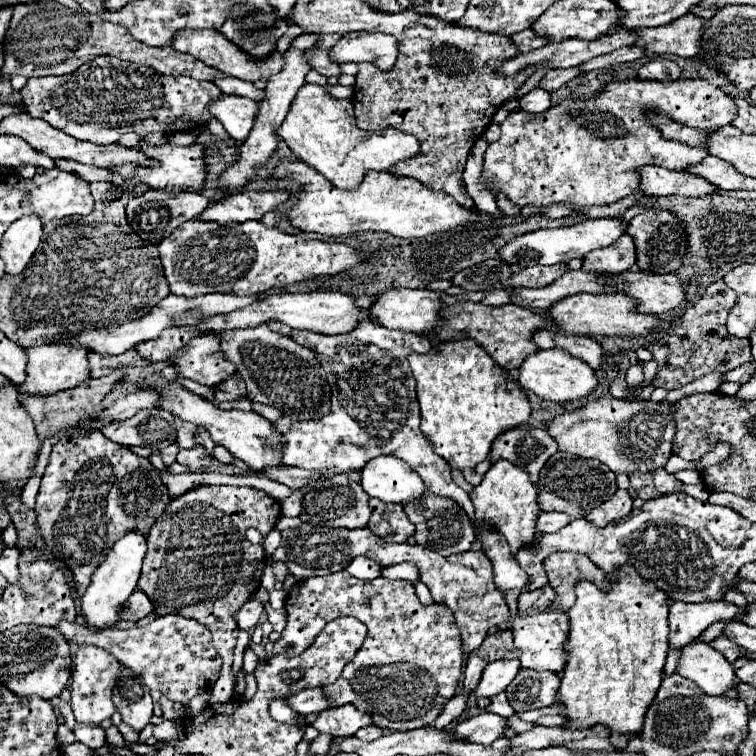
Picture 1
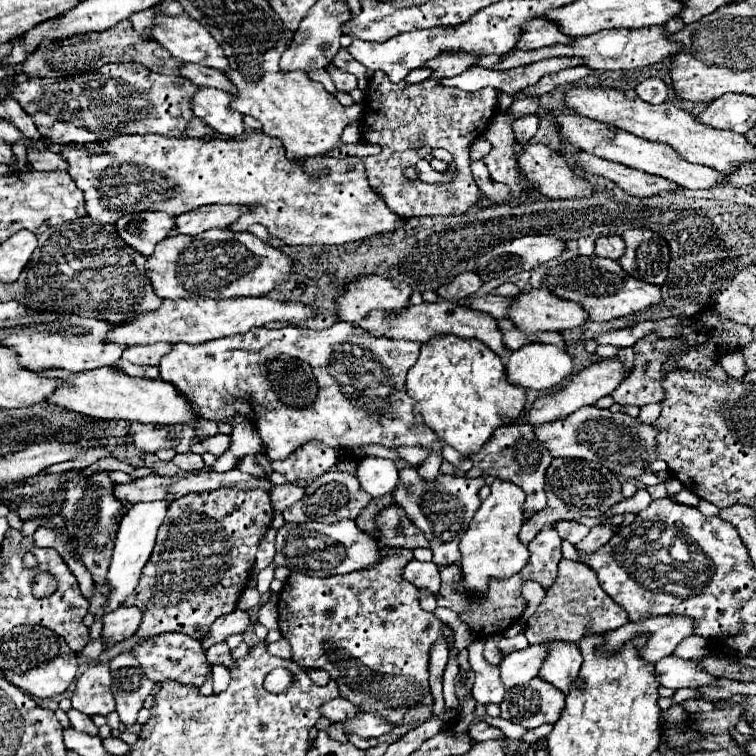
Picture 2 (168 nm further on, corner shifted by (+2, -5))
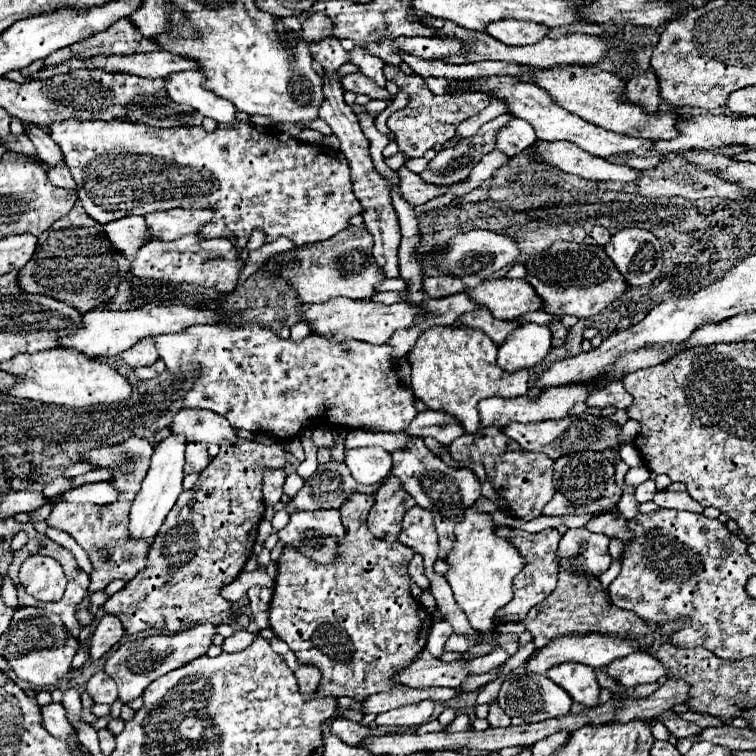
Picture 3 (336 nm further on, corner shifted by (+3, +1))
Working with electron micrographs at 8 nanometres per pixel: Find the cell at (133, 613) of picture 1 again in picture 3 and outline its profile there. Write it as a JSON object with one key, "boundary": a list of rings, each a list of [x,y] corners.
{"boundary":[[[106,614],[98,622],[98,626],[96,626],[96,630],[94,630],[92,638],[90,638],[90,658],[92,660],[102,658],[122,636],[124,636],[122,622],[116,616]]]}

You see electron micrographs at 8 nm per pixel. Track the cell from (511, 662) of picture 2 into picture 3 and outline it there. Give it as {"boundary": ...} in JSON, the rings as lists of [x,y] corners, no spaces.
{"boundary":[[[594,632],[586,634],[586,636],[564,636],[562,640],[550,640],[550,644],[540,648],[538,654],[524,664],[524,668],[528,672],[536,672],[536,674],[542,674],[542,672],[546,672],[558,664],[564,664],[564,662],[580,662],[580,664],[588,664],[588,666],[596,668],[596,666],[610,664],[616,658],[628,656],[634,650],[638,650],[638,640],[630,640],[630,638],[620,640],[614,636],[598,636]]]}

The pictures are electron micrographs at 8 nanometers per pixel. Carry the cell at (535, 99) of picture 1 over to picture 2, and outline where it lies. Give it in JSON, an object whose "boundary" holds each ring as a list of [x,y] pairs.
{"boundary":[[[527,114],[527,116],[521,116],[513,122],[515,138],[523,138],[523,142],[533,138],[537,128],[539,128],[539,114]]]}

